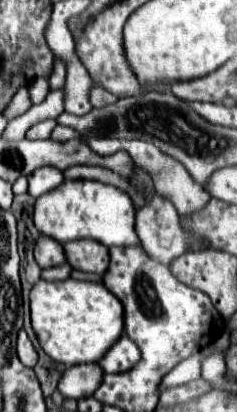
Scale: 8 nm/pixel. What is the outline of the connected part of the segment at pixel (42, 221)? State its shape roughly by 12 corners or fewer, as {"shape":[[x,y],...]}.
{"shape":[[65,179],[37,199],[35,227],[61,245],[139,243],[131,197]]}

